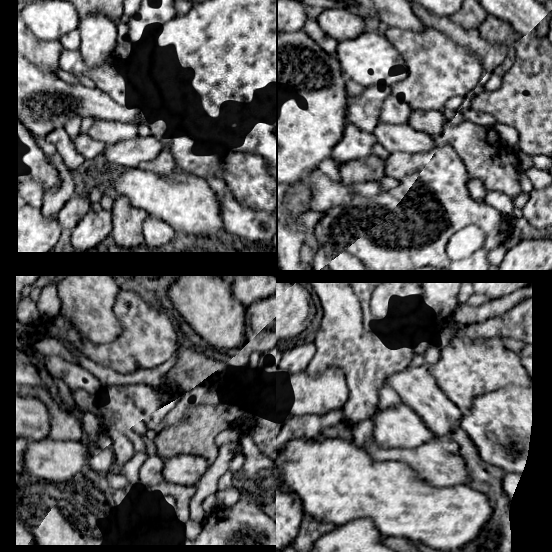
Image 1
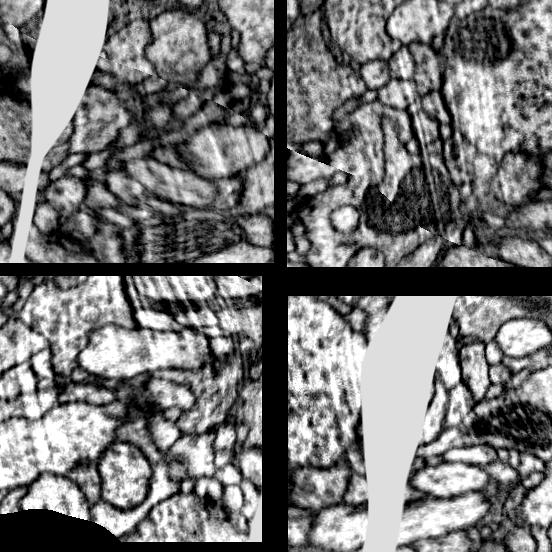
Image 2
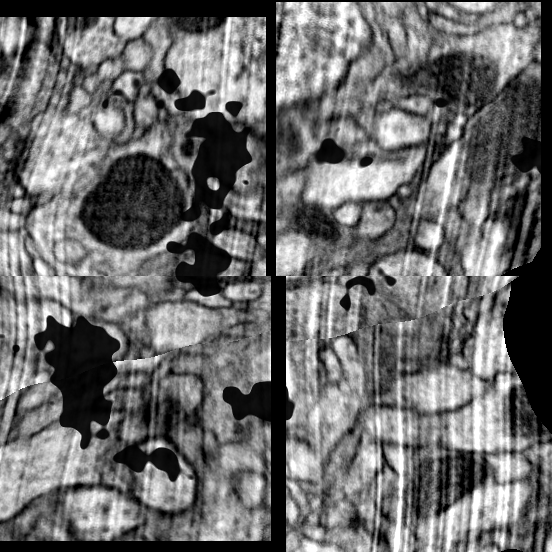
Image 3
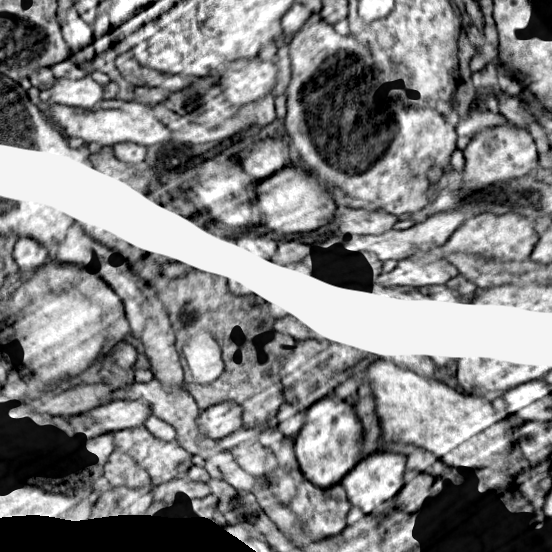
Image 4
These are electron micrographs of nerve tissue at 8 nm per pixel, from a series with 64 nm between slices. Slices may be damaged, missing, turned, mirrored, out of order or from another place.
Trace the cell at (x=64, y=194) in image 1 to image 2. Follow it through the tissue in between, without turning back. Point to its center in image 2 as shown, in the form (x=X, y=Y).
(x=543, y=551)

